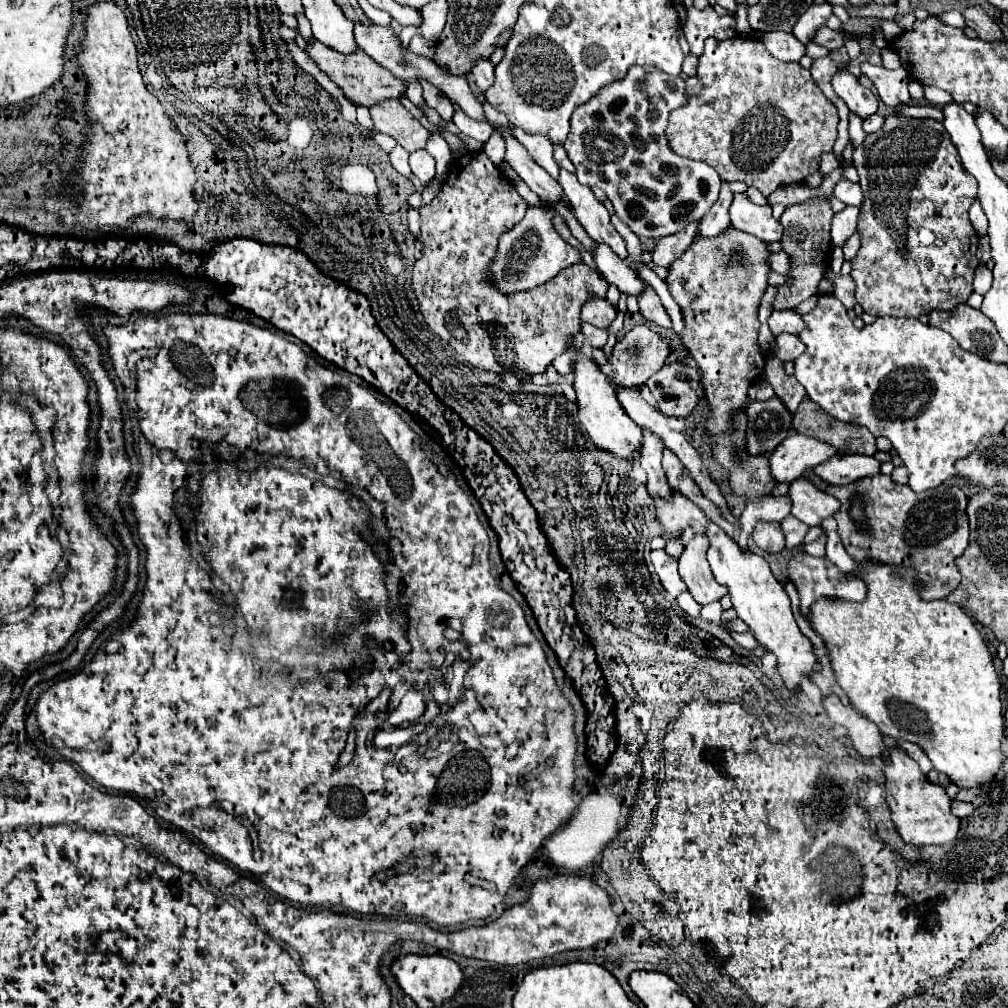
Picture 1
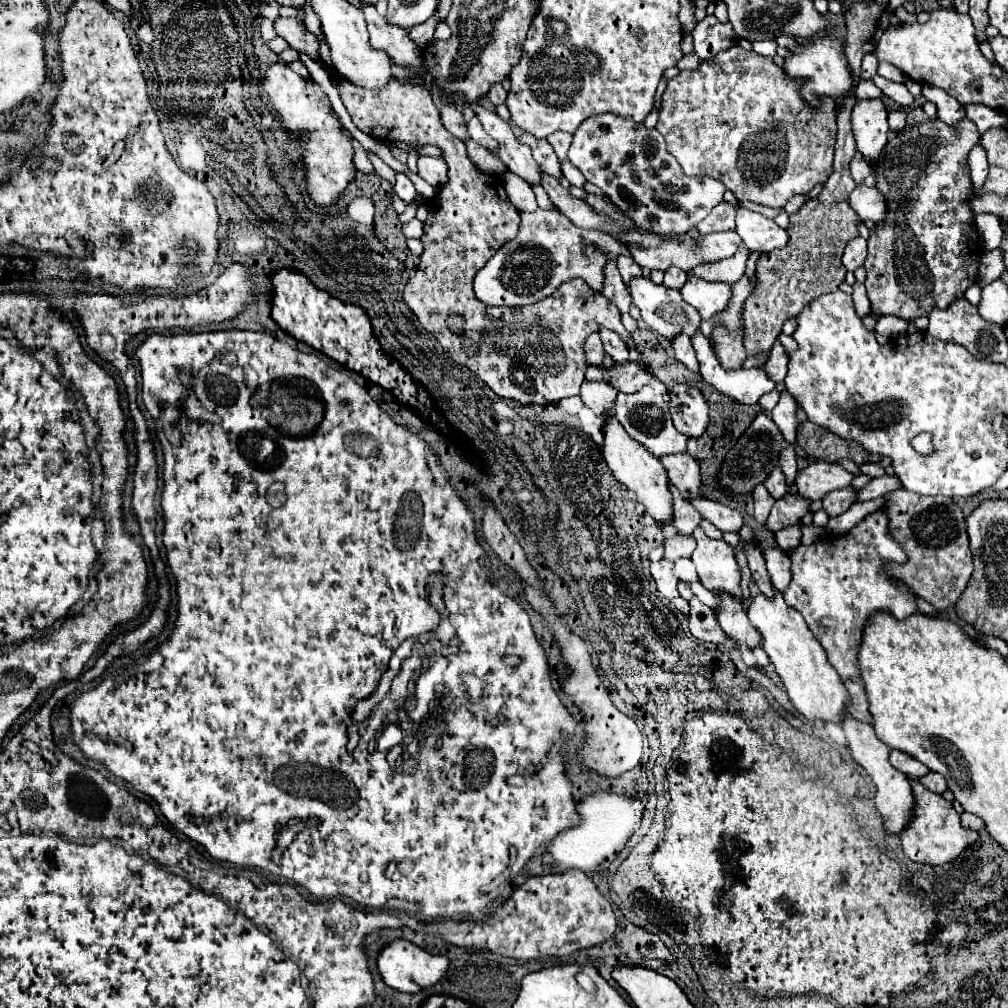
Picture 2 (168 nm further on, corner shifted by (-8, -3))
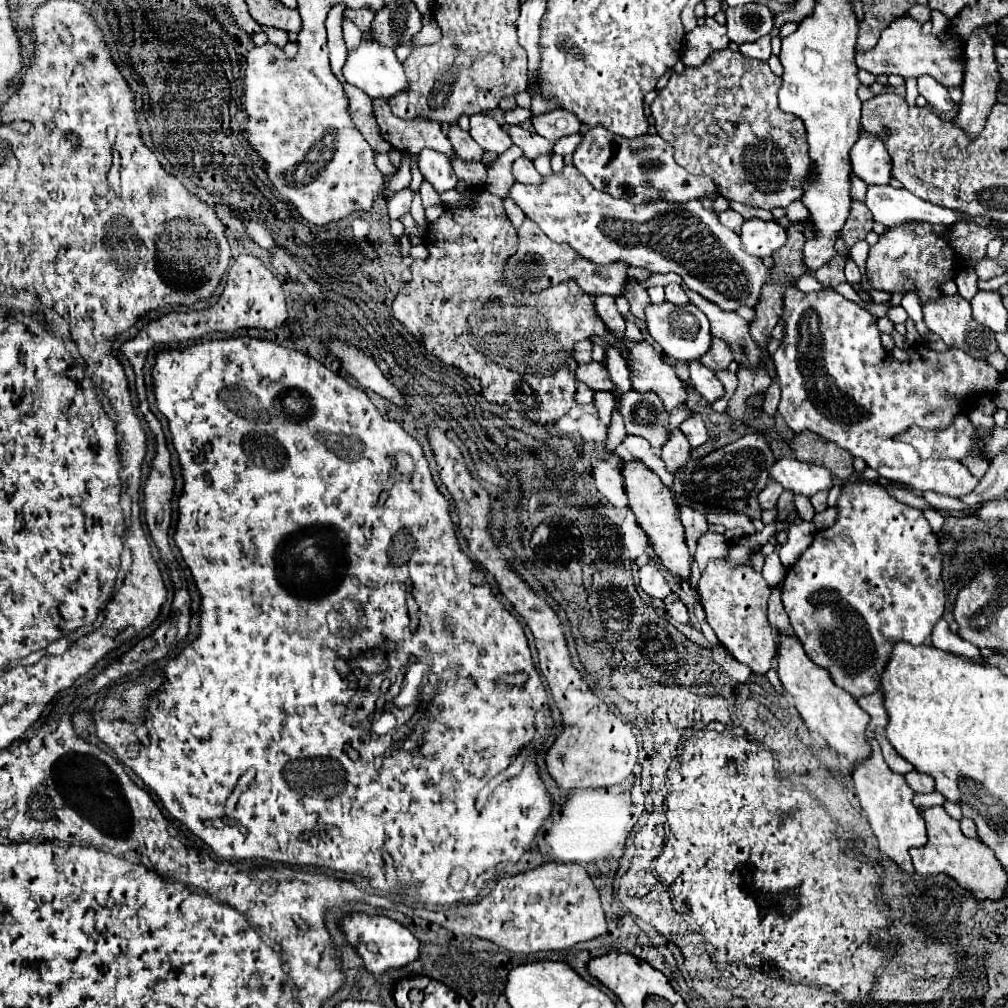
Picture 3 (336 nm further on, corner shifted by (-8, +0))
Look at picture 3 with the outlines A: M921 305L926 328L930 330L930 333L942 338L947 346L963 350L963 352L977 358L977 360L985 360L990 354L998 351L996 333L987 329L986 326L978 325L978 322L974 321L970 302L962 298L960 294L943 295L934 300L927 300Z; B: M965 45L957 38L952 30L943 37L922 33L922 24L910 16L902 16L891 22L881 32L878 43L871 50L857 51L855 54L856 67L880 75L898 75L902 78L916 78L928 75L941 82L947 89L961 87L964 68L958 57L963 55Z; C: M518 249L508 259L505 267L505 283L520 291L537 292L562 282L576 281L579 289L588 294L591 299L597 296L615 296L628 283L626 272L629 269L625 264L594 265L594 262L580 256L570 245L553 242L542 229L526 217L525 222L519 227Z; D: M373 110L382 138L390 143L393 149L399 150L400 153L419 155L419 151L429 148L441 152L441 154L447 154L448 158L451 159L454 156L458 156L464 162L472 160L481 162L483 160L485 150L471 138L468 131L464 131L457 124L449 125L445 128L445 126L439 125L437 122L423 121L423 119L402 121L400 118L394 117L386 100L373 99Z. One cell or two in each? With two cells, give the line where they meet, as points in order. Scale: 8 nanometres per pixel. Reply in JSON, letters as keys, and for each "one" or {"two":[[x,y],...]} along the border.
{"A":"one","B":"one","C":"one","D":{"two":[[445,128],[447,138],[455,155]]}}

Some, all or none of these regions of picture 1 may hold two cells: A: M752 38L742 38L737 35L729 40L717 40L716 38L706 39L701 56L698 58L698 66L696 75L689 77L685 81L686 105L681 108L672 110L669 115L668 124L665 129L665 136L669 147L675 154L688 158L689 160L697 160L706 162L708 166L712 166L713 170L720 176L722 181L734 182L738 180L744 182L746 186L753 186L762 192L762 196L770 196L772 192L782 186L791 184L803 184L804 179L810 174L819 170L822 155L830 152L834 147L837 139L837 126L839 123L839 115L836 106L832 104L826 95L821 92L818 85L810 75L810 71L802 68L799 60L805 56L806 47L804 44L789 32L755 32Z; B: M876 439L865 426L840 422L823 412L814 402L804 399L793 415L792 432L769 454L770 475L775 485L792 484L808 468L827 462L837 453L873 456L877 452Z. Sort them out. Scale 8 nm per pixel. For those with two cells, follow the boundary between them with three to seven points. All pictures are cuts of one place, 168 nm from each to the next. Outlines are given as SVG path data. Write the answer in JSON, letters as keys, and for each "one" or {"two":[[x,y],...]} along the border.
{"A":{"two":[[752,37],[757,39],[775,57],[784,61],[798,62]]},"B":{"two":[[792,432],[798,431],[804,435],[825,441],[838,452]]}}

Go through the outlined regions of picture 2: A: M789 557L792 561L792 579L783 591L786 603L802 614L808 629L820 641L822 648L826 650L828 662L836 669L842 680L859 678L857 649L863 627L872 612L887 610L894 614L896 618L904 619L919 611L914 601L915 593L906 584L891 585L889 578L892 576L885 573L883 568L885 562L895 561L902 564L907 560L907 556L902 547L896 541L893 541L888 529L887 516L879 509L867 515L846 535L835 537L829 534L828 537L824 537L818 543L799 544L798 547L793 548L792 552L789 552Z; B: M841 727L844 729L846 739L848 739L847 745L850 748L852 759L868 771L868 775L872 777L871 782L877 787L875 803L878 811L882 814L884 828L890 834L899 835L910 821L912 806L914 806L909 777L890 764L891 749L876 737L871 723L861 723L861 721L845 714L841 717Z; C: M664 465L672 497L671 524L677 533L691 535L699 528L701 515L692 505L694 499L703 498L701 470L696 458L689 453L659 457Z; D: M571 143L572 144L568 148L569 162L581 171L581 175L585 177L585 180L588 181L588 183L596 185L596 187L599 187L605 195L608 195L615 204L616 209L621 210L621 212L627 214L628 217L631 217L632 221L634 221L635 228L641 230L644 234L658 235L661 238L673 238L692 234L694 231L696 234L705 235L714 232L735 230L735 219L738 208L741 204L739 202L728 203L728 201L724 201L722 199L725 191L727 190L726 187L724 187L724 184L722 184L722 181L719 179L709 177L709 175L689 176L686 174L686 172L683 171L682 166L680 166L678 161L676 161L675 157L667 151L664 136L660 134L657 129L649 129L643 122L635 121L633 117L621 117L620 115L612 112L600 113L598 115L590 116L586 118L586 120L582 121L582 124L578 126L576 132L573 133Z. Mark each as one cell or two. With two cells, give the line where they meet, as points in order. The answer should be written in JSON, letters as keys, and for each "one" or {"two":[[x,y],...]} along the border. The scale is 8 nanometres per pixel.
{"A":"one","B":"one","C":{"two":[[669,482],[679,492],[690,502]]},"D":{"two":[[723,200],[695,225],[695,230]]}}

